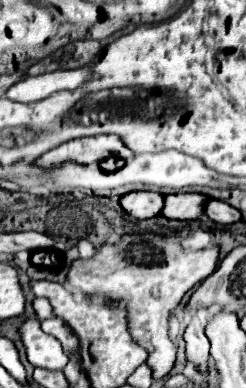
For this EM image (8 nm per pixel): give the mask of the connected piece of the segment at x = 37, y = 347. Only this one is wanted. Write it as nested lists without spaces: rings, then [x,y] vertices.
[[[36,316],[24,318],[24,324],[20,326],[20,334],[26,346],[28,362],[34,368],[64,370],[64,366],[68,364],[68,356],[62,352],[62,344],[54,336],[42,332],[40,320]]]

